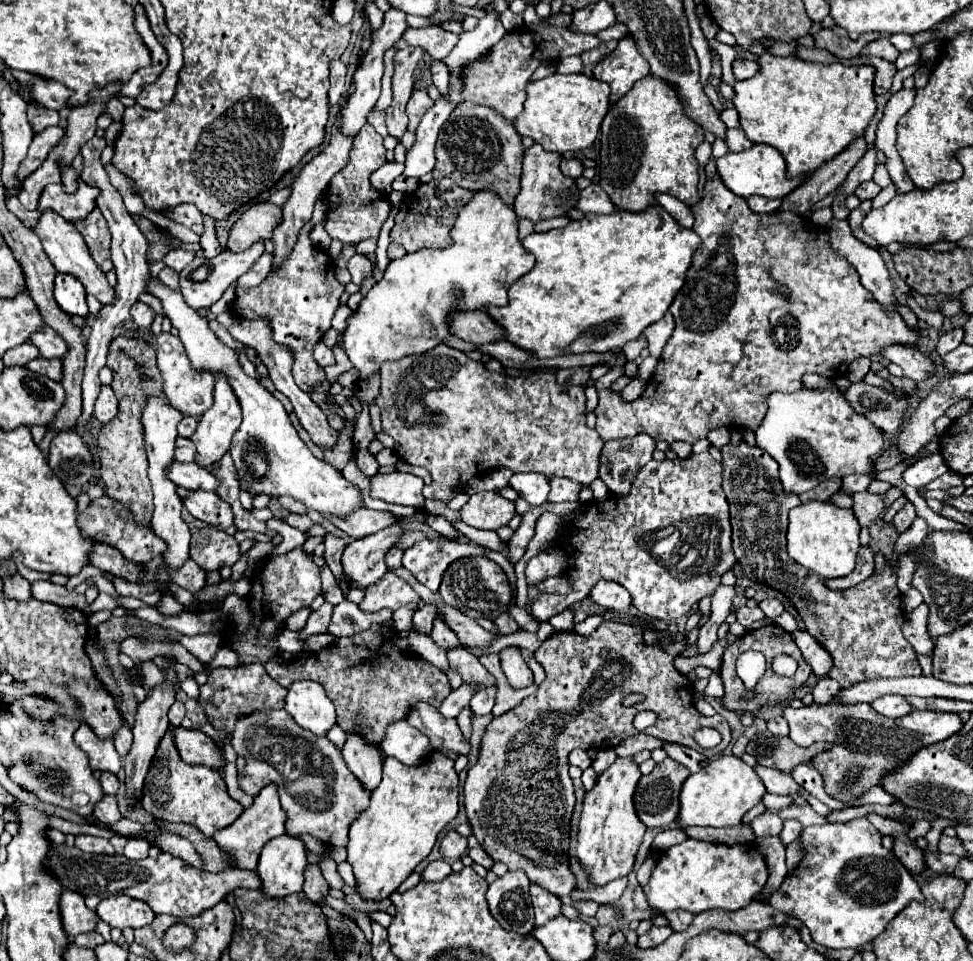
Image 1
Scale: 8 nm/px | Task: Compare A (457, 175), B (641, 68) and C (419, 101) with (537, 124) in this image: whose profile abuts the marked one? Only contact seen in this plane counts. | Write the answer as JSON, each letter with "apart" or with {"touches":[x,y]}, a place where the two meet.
{"A":{"touches":[517,130]},"B":{"touches":[607,83]},"C":"apart"}

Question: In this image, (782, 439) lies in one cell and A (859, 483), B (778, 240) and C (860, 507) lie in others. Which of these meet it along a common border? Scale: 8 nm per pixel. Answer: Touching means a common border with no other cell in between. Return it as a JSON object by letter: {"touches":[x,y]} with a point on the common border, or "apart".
{"A":{"touches":[855,474]},"B":{"touches":[768,401]},"C":"apart"}

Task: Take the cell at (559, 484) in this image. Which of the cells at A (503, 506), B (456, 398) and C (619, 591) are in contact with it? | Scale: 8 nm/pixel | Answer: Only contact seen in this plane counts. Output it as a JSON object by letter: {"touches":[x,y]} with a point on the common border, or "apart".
{"A":"apart","B":{"touches":[567,478]},"C":"apart"}

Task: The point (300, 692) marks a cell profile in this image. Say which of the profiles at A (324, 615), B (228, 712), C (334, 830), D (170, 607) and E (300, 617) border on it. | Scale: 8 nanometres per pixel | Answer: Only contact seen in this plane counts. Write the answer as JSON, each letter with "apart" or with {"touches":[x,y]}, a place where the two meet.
{"A":"apart","B":{"touches":[284,698]},"C":{"touches":[301,725]},"D":"apart","E":"apart"}

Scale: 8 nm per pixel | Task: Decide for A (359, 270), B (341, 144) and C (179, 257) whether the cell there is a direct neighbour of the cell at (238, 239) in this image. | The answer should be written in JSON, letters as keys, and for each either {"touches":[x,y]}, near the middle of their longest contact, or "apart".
{"A":"apart","B":{"touches":[278,223]},"C":"apart"}

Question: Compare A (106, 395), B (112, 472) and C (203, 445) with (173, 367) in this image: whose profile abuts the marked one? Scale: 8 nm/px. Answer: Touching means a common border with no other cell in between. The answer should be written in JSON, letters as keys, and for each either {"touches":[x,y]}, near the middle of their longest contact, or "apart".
{"A":"apart","B":{"touches":[162,376]},"C":{"touches":[212,397]}}

